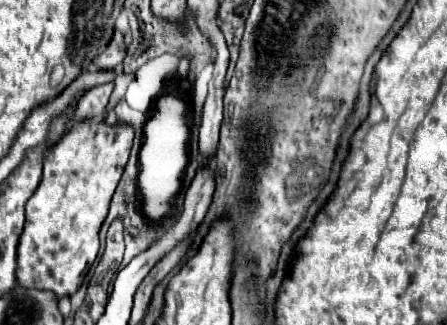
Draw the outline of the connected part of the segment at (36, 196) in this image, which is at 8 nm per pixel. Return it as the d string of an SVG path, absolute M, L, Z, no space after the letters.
M82 120L76 122L68 130L68 134L62 136L62 140L50 148L50 152L44 158L44 174L40 184L26 204L26 224L18 244L18 268L16 268L16 278L20 286L50 290L58 298L72 296L78 290L78 286L84 280L88 262L92 264L96 260L100 248L98 232L108 214L110 198L128 162L132 140L134 140L132 124L124 122L106 124L106 122Z

